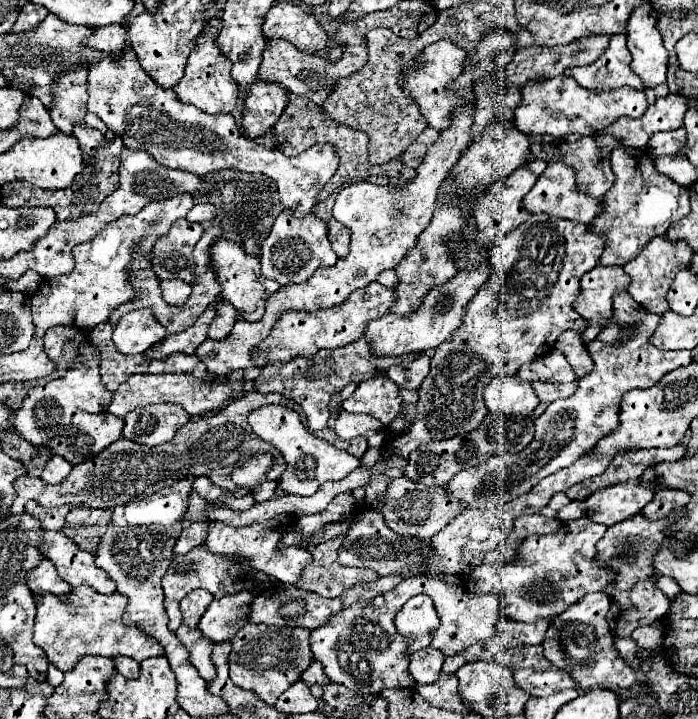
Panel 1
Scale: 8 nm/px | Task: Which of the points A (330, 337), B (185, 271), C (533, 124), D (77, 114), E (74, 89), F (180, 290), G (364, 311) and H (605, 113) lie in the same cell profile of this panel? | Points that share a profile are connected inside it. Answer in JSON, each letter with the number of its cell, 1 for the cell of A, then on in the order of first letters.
{"A":1,"B":2,"C":3,"D":4,"E":4,"F":5,"G":1,"H":3}

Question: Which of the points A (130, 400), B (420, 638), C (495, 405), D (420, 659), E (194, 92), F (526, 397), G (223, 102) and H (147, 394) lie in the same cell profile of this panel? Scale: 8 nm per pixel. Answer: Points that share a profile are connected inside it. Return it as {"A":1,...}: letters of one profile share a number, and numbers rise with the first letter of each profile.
{"A":1,"B":2,"C":3,"D":4,"E":5,"F":3,"G":5,"H":1}

